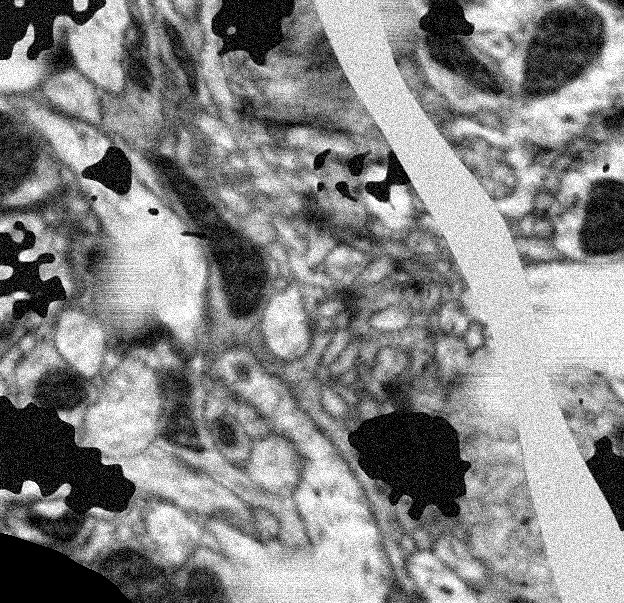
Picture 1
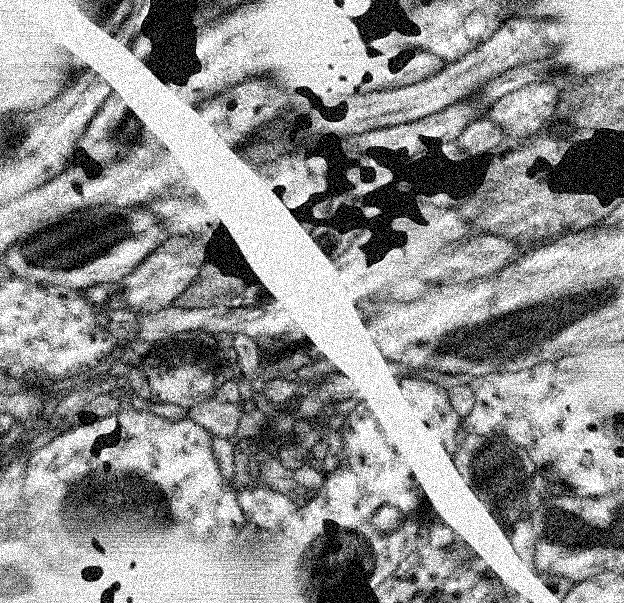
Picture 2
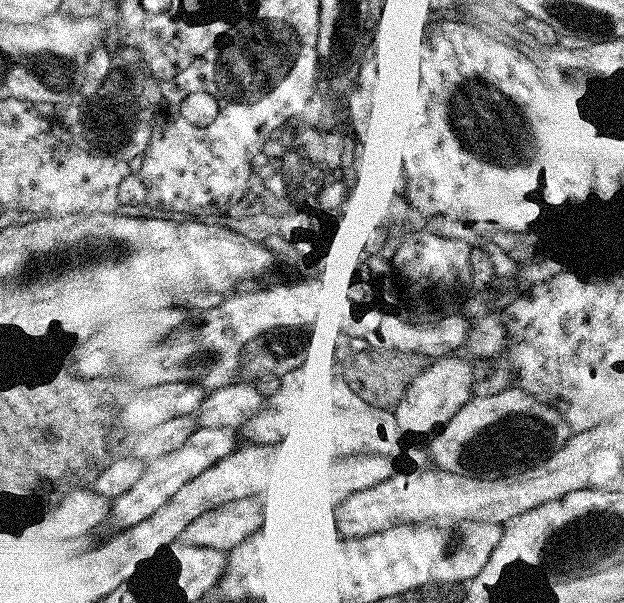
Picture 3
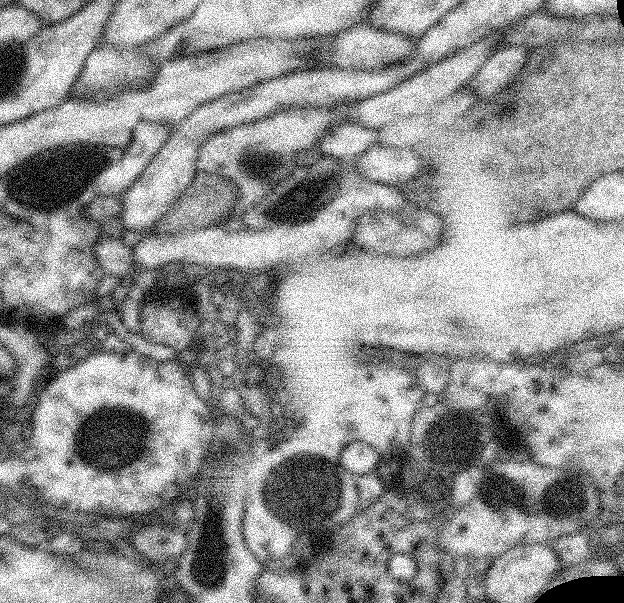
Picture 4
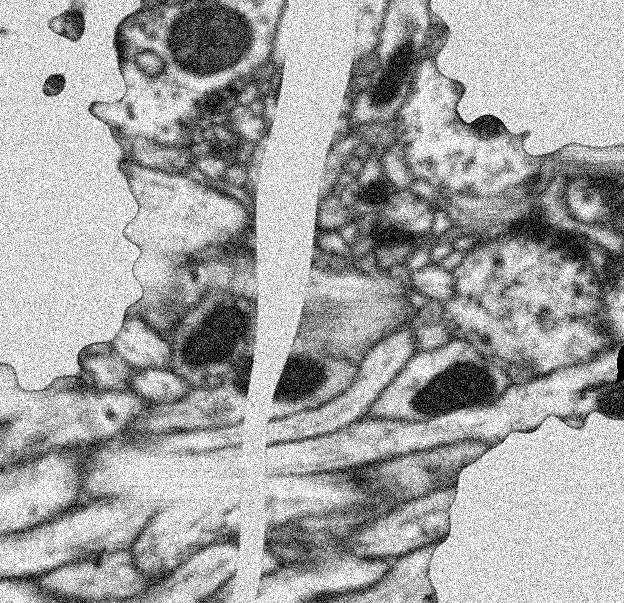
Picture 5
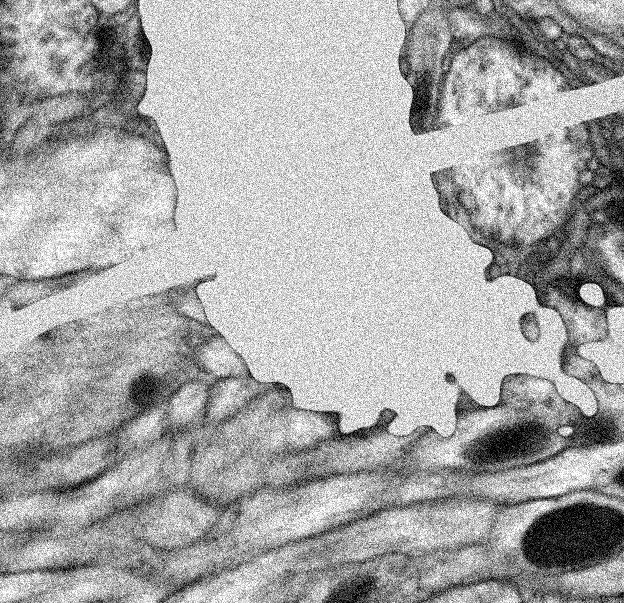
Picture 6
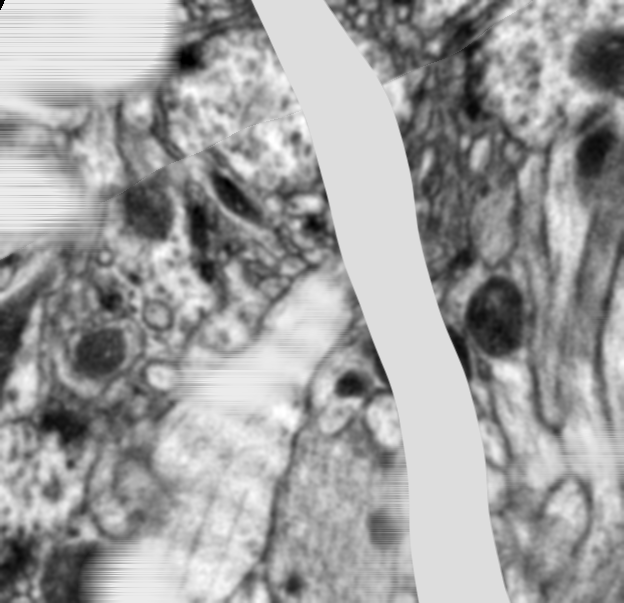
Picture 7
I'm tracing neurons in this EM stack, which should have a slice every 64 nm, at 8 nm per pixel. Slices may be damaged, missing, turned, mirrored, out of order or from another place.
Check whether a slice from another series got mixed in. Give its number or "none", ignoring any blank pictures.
1

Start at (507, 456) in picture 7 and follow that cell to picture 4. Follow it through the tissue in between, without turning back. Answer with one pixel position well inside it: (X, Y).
(343, 141)

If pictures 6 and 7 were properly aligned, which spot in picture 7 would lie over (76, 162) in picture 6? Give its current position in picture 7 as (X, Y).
(160, 470)

